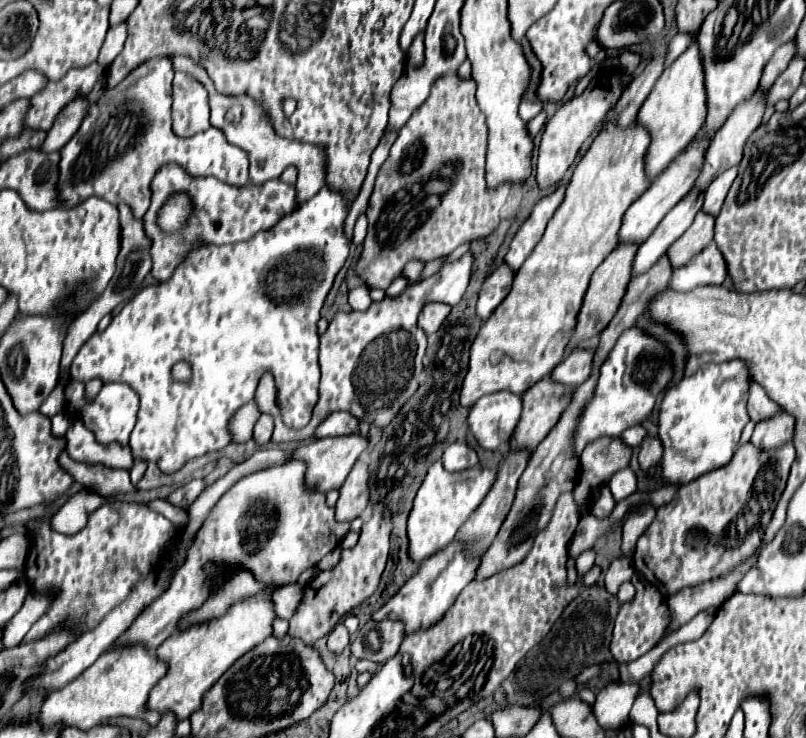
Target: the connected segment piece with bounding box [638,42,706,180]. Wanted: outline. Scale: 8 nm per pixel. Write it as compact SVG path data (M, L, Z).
M694 42L682 56L678 56L658 78L656 86L652 88L652 92L648 94L648 98L644 100L640 112L638 112L638 124L646 126L652 134L652 144L648 148L646 154L646 174L654 180L674 158L678 152L682 152L698 134L698 130L702 128L706 120L706 88L704 88L704 68L702 68L702 56L700 56L700 48Z

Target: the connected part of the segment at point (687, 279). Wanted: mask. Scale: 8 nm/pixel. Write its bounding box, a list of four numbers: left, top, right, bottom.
[670,242,728,290]

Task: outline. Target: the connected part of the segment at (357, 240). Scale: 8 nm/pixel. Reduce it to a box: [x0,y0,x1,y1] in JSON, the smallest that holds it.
[352,214,368,246]

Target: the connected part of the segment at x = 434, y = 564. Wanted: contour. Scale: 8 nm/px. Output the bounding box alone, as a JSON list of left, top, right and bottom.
[372,542,480,634]

